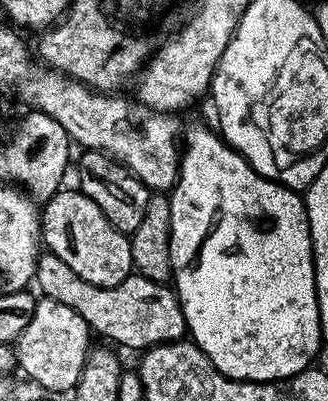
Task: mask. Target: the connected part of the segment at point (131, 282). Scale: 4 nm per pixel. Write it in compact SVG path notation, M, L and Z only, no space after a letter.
M44 251L36 258L34 285L43 296L58 303L66 303L66 307L74 307L74 311L78 311L78 315L86 319L89 330L97 338L105 337L108 340L105 342L116 347L125 345L128 349L143 351L154 345L179 341L186 333L179 297L167 284L159 281L133 275L114 287L103 289L74 275L74 271L70 271L70 267L66 267L66 263L58 259L58 255Z

